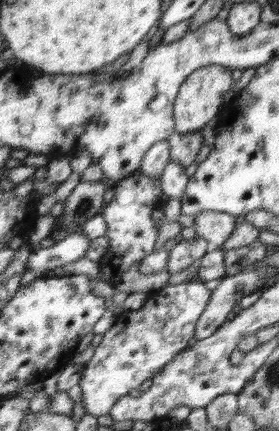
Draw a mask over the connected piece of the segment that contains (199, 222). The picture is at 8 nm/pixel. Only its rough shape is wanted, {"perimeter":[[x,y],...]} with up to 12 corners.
{"perimeter":[[222,211],[195,216],[196,234],[221,249],[236,225],[236,216]]}

